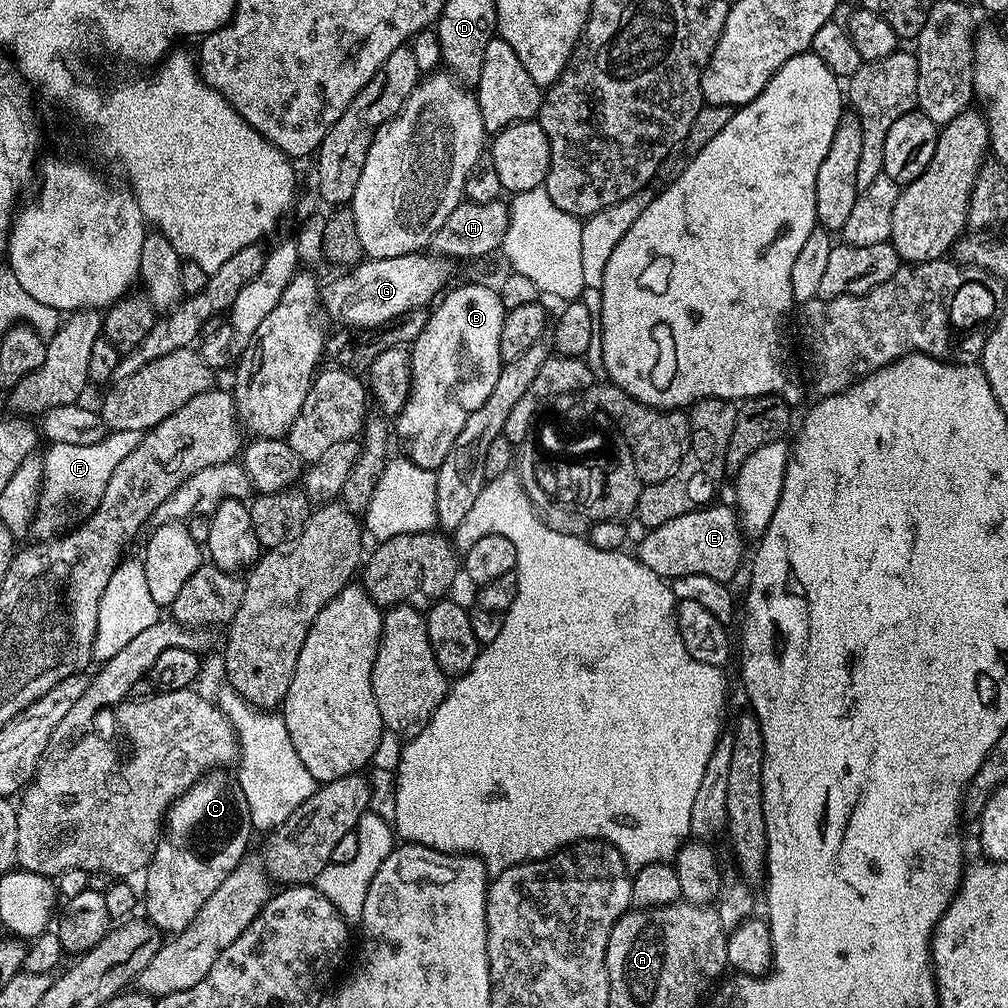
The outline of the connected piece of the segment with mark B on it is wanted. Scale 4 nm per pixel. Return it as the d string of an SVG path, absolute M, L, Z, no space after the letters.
M464 284L461 288L454 288L445 291L439 303L428 312L428 321L422 334L418 334L410 346L412 389L406 406L394 420L394 436L395 439L396 436L400 439L400 444L404 447L403 455L418 466L433 470L440 468L450 454L450 446L454 446L454 438L462 434L466 418L474 414L474 410L478 410L486 398L490 398L490 390L494 390L502 367L500 347L506 309L500 301L499 291L495 287L487 288L484 284Z

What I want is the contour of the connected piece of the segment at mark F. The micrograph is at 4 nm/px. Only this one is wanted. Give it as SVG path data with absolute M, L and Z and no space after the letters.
M140 430L111 431L96 444L81 446L77 444L51 443L42 456L42 484L37 500L36 515L30 524L29 537L36 542L51 540L64 522L60 504L67 498L84 498L99 501L106 490L110 477L122 459L144 441Z

